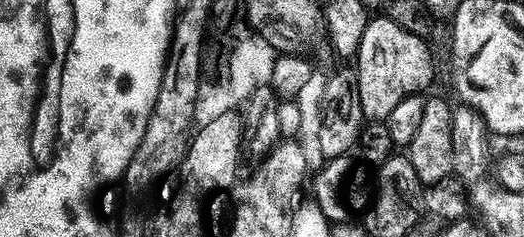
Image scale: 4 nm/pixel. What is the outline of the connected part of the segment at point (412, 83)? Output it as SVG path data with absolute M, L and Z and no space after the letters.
M385 16L371 17L364 28L356 59L356 85L363 119L382 122L400 100L426 92L434 78L434 58L428 43L425 37L413 35Z

